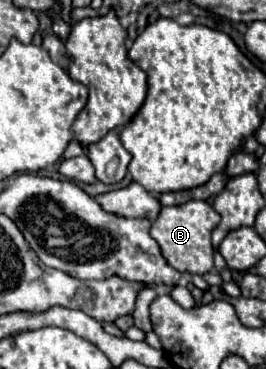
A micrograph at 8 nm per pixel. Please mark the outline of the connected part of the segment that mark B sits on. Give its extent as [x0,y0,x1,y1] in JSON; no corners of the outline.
[150,200,220,274]

